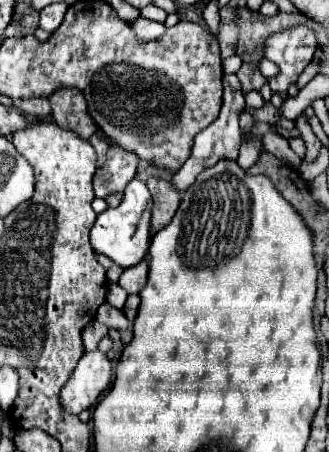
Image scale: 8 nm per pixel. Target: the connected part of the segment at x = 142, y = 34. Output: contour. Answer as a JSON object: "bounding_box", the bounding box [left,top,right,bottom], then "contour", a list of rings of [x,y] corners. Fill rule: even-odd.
{"bounding_box":[130,18,166,42],"contour":[[[136,18],[130,26],[132,26],[138,42],[158,40],[166,32],[164,22],[152,22],[152,20],[146,20],[146,18]]]}

